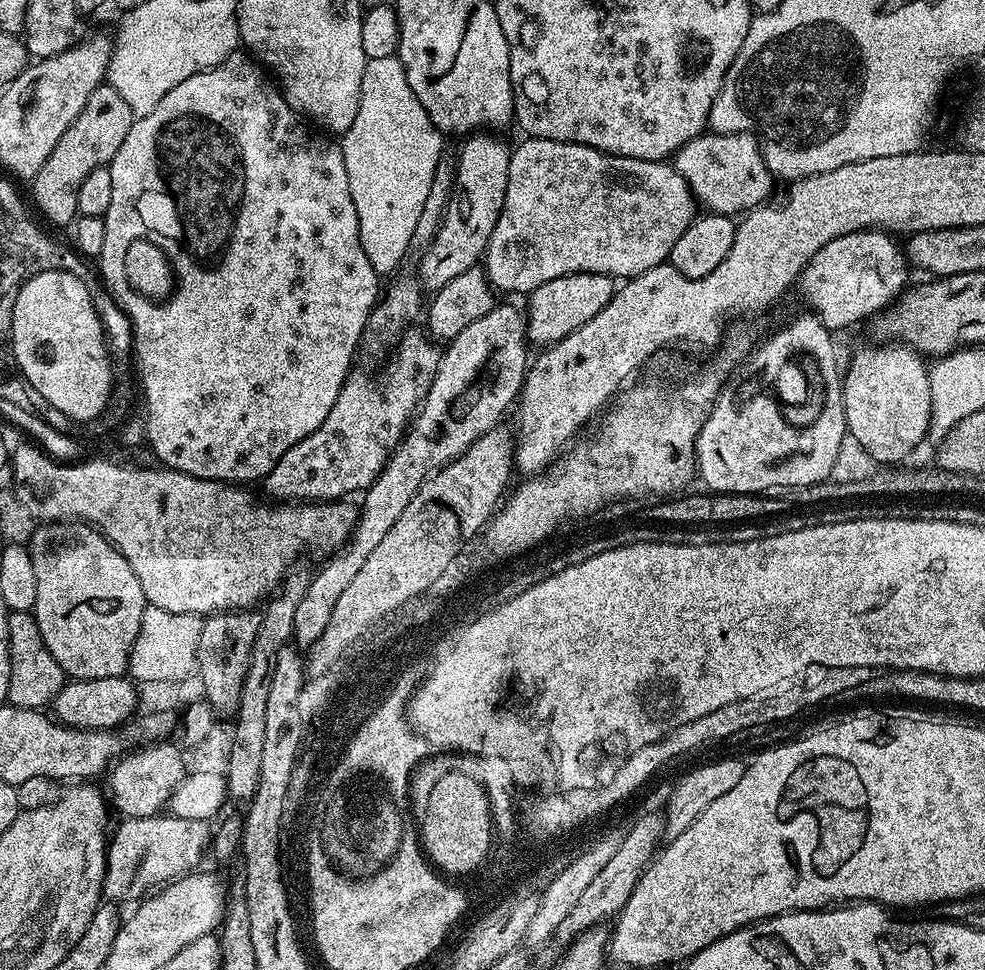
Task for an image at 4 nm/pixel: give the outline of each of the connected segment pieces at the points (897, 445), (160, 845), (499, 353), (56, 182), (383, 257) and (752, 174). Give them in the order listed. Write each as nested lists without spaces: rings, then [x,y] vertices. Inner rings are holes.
[[[875,342],[869,348],[860,348],[852,356],[852,361],[849,362],[848,368],[846,364],[846,371],[842,376],[842,387],[844,390],[844,417],[848,423],[847,435],[858,438],[862,447],[868,455],[872,456],[875,463],[880,466],[896,466],[915,450],[921,443],[925,443],[928,434],[928,423],[931,416],[931,392],[930,382],[928,381],[929,365],[922,359],[921,353],[915,349],[907,347],[899,342]]]
[[[161,814],[146,818],[124,818],[119,822],[121,824],[117,826],[116,833],[114,828],[106,844],[108,865],[104,871],[102,896],[108,902],[128,900],[131,896],[143,897],[149,891],[148,884],[163,886],[199,869],[200,859],[206,856],[210,844],[210,824],[206,820]]]
[[[500,302],[490,310],[490,314],[482,314],[478,322],[470,322],[470,326],[466,326],[466,330],[462,330],[462,334],[443,349],[436,377],[424,403],[412,417],[404,439],[376,481],[363,493],[364,505],[359,505],[351,539],[325,559],[329,560],[325,562],[324,569],[313,575],[306,594],[302,594],[302,601],[296,606],[292,638],[299,647],[309,648],[322,636],[338,597],[346,586],[350,586],[354,574],[362,570],[366,558],[370,558],[370,550],[376,549],[378,542],[386,538],[390,526],[398,522],[398,514],[410,506],[410,498],[418,494],[425,480],[461,456],[475,440],[482,438],[482,434],[497,427],[503,421],[500,419],[504,411],[517,403],[530,367],[527,335],[525,313],[521,309],[519,312],[512,304]]]
[[[105,82],[90,94],[86,106],[82,106],[82,114],[74,118],[74,122],[58,138],[58,146],[50,150],[50,158],[42,162],[42,170],[30,181],[32,196],[40,207],[39,215],[52,224],[71,225],[78,213],[78,186],[82,186],[82,178],[90,174],[90,170],[111,165],[114,154],[118,154],[118,146],[126,142],[126,134],[130,134],[133,122],[130,106],[122,99],[122,94]]]
[[[399,55],[369,60],[362,74],[358,115],[354,118],[354,126],[342,134],[342,147],[354,210],[358,210],[362,250],[366,250],[366,258],[370,258],[376,272],[395,273],[404,252],[409,251],[408,243],[414,234],[414,226],[418,226],[418,214],[422,214],[422,206],[426,206],[426,194],[430,194],[434,170],[445,151],[444,140],[434,122],[430,122],[430,114],[426,114],[422,102],[418,102],[414,90],[410,90]]]
[[[712,132],[698,135],[678,149],[674,157],[674,167],[678,174],[682,174],[682,178],[686,178],[697,201],[703,207],[705,204],[709,213],[718,216],[735,217],[736,212],[747,214],[771,197],[768,195],[772,192],[774,177],[764,161],[761,141],[750,132]]]

